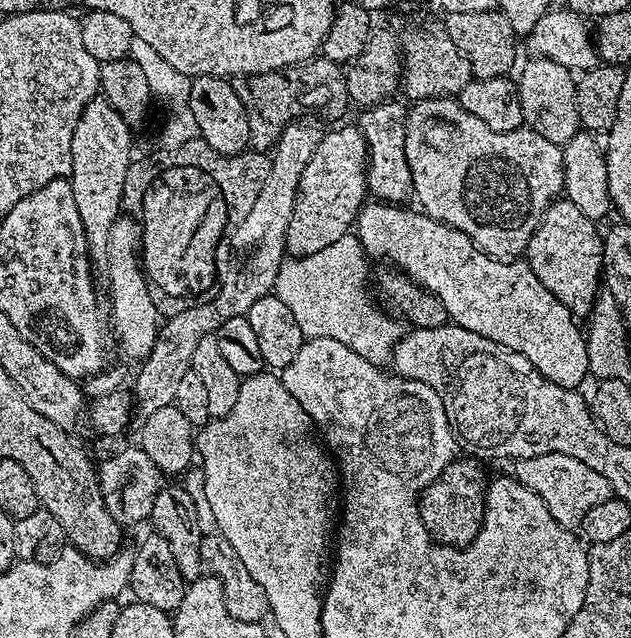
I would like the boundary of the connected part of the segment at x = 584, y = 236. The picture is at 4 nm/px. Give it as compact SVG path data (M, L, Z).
M560 197L546 210L524 252L536 279L575 317L589 316L600 294L604 237L597 227L597 222L585 216L570 199Z

